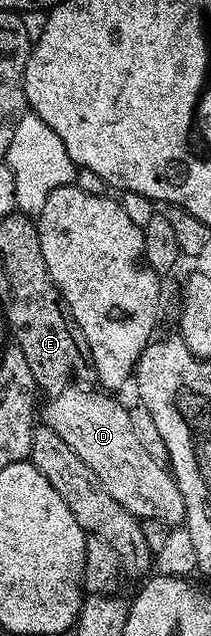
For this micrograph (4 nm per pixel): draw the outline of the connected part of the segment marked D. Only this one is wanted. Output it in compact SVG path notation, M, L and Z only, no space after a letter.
M97 389L65 390L58 392L63 394L55 393L55 398L43 410L41 407L40 418L44 425L57 432L68 448L96 472L96 480L108 488L108 496L112 496L116 504L140 520L160 520L171 528L181 527L186 520L184 496L180 496L173 473L163 463L152 460L141 446L132 429L129 409L114 399L117 397Z

